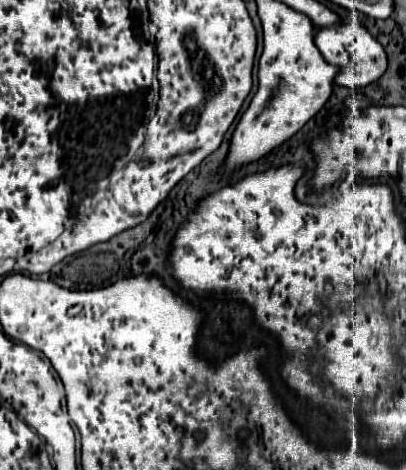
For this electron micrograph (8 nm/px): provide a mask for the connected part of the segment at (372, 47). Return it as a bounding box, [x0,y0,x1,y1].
[315,16,387,88]

